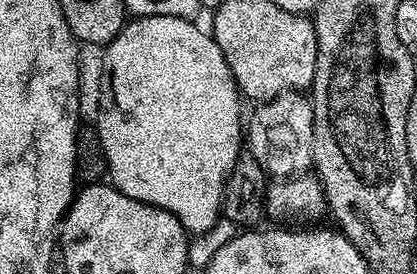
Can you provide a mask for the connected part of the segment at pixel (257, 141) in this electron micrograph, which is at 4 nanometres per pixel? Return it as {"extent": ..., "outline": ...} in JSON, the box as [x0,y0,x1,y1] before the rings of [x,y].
{"extent":[247,91,313,180],"outline":[[[288,91],[274,99],[264,100],[253,116],[247,119],[247,151],[259,161],[270,180],[292,179],[306,174],[313,167],[313,104],[304,94]]]}

